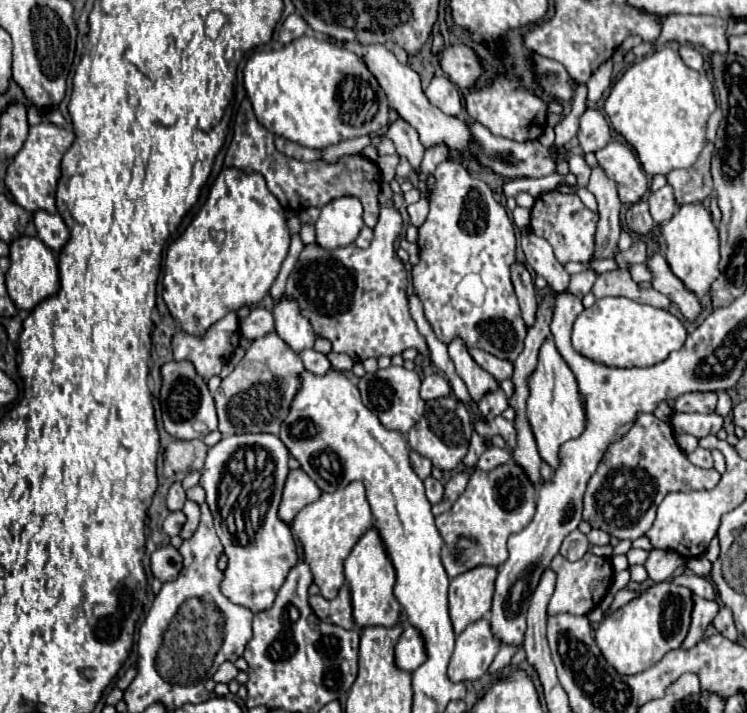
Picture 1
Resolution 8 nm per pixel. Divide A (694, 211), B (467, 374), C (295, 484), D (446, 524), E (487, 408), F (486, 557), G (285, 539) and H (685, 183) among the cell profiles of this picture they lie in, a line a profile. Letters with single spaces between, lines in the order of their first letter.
A
B
C
D F
E
G
H

